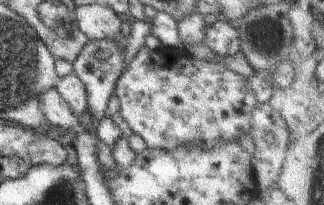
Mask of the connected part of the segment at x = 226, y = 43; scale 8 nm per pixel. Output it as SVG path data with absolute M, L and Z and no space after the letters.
M221 17L207 28L201 44L205 45L210 53L219 57L239 55L240 41L236 29Z

